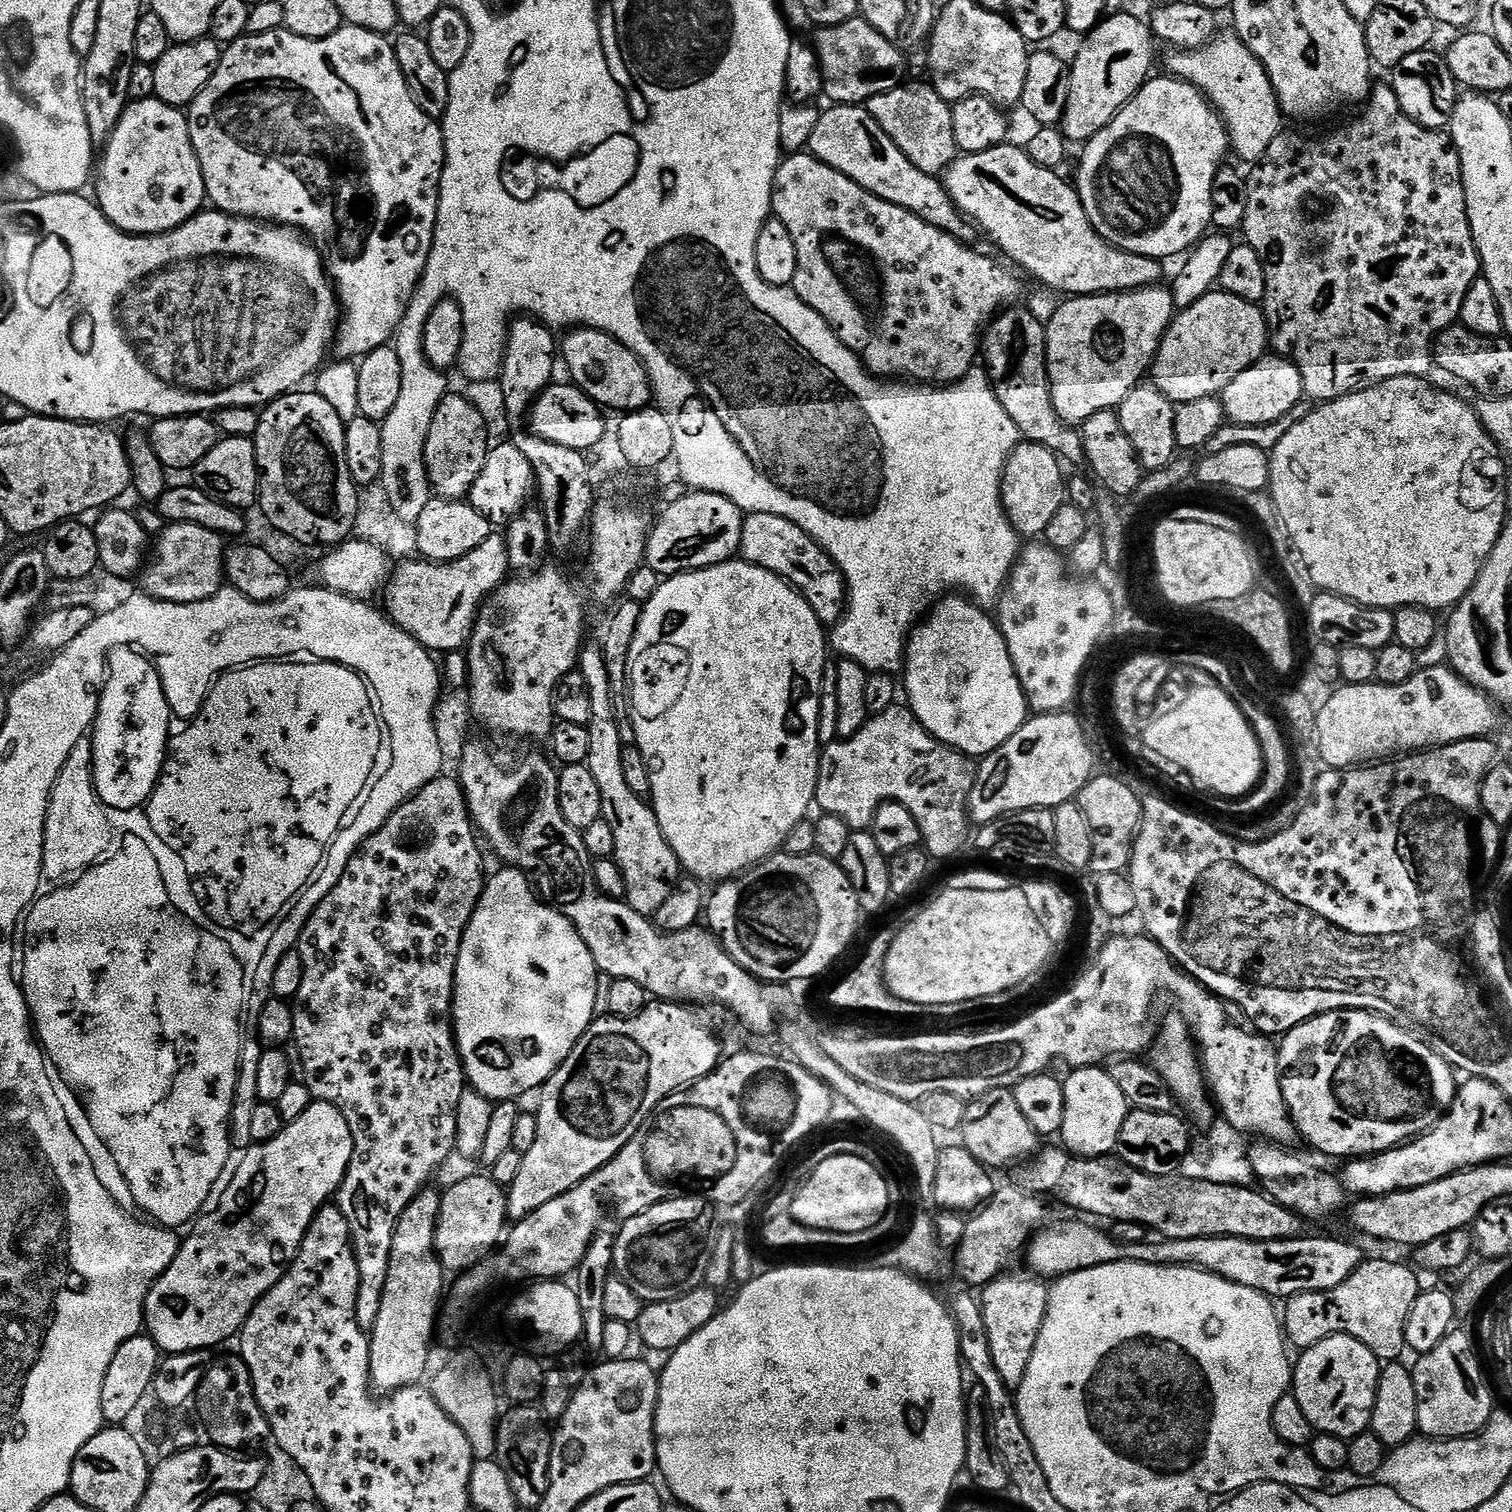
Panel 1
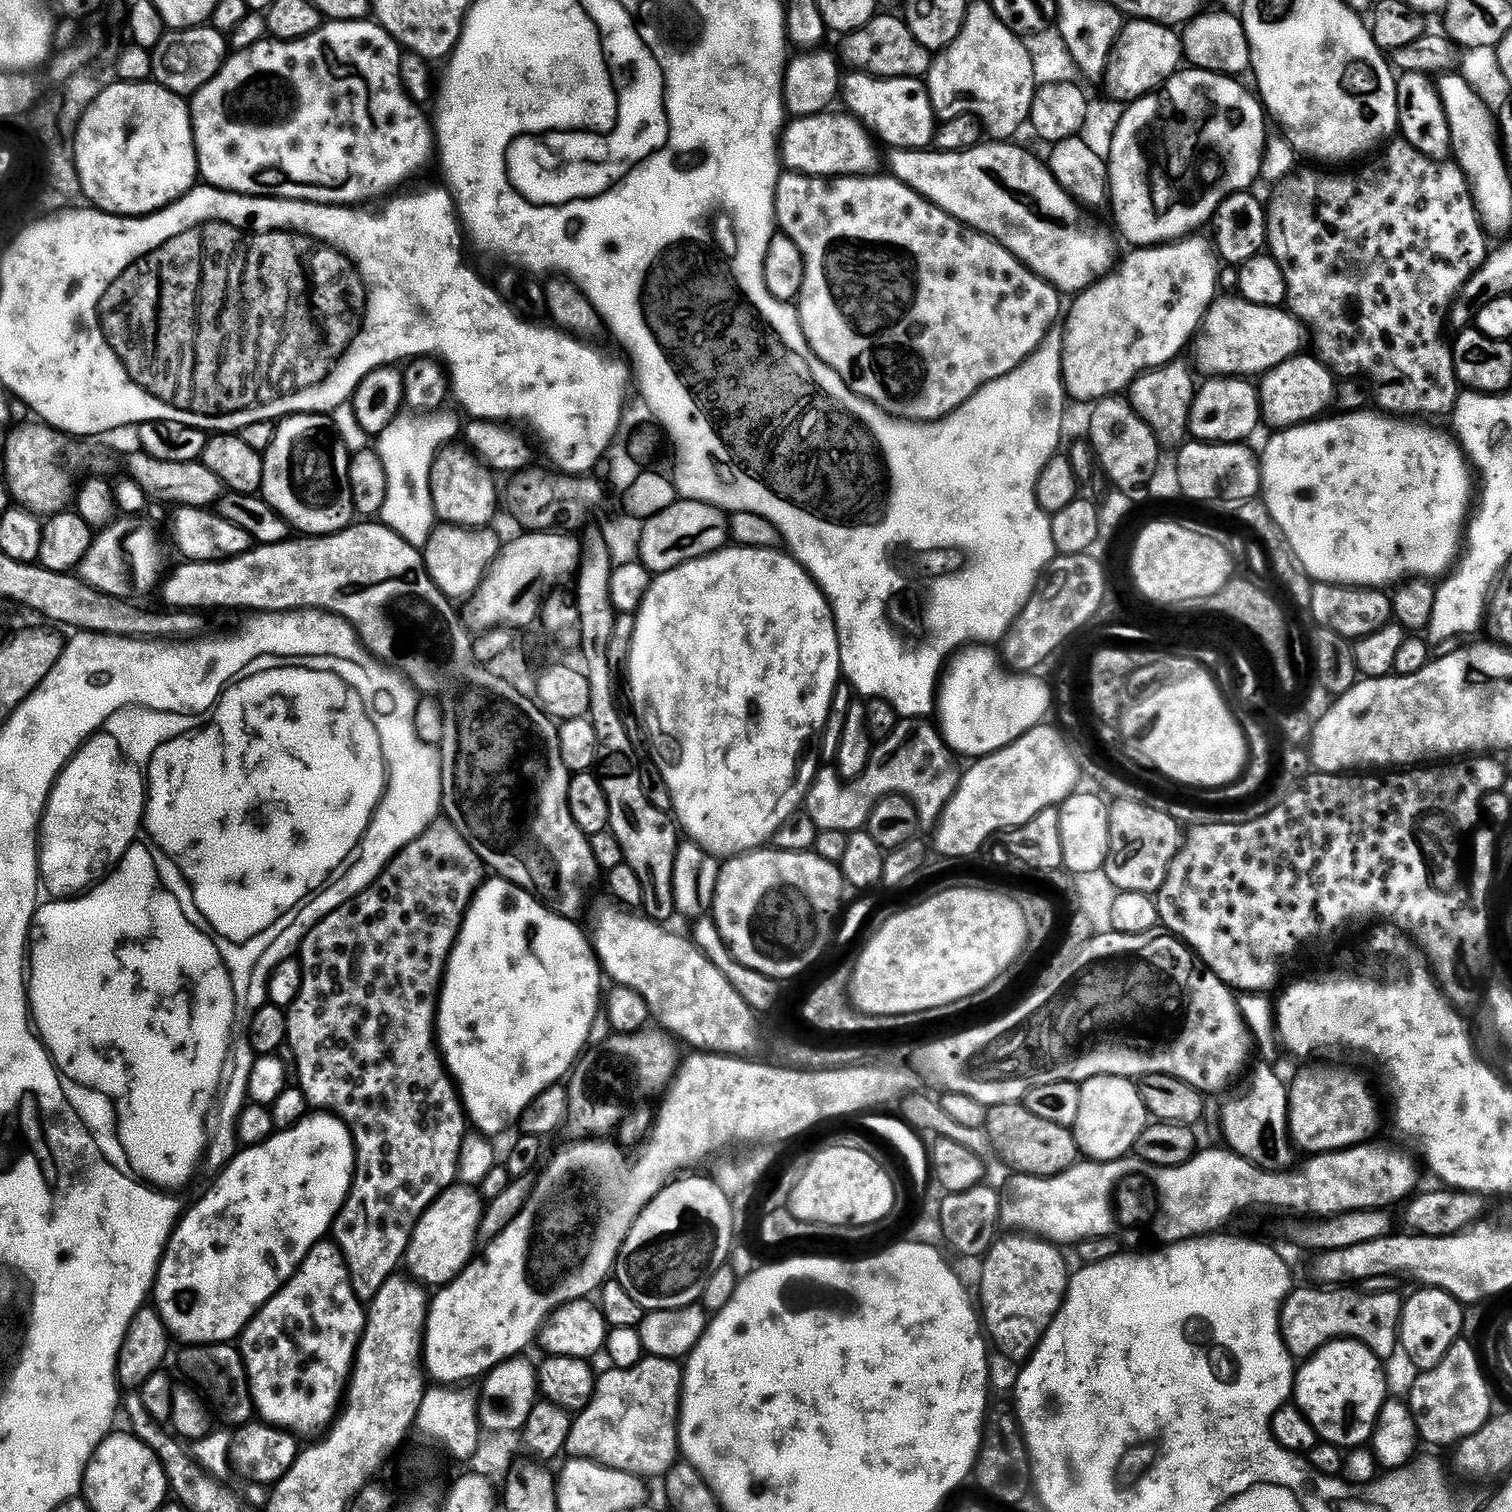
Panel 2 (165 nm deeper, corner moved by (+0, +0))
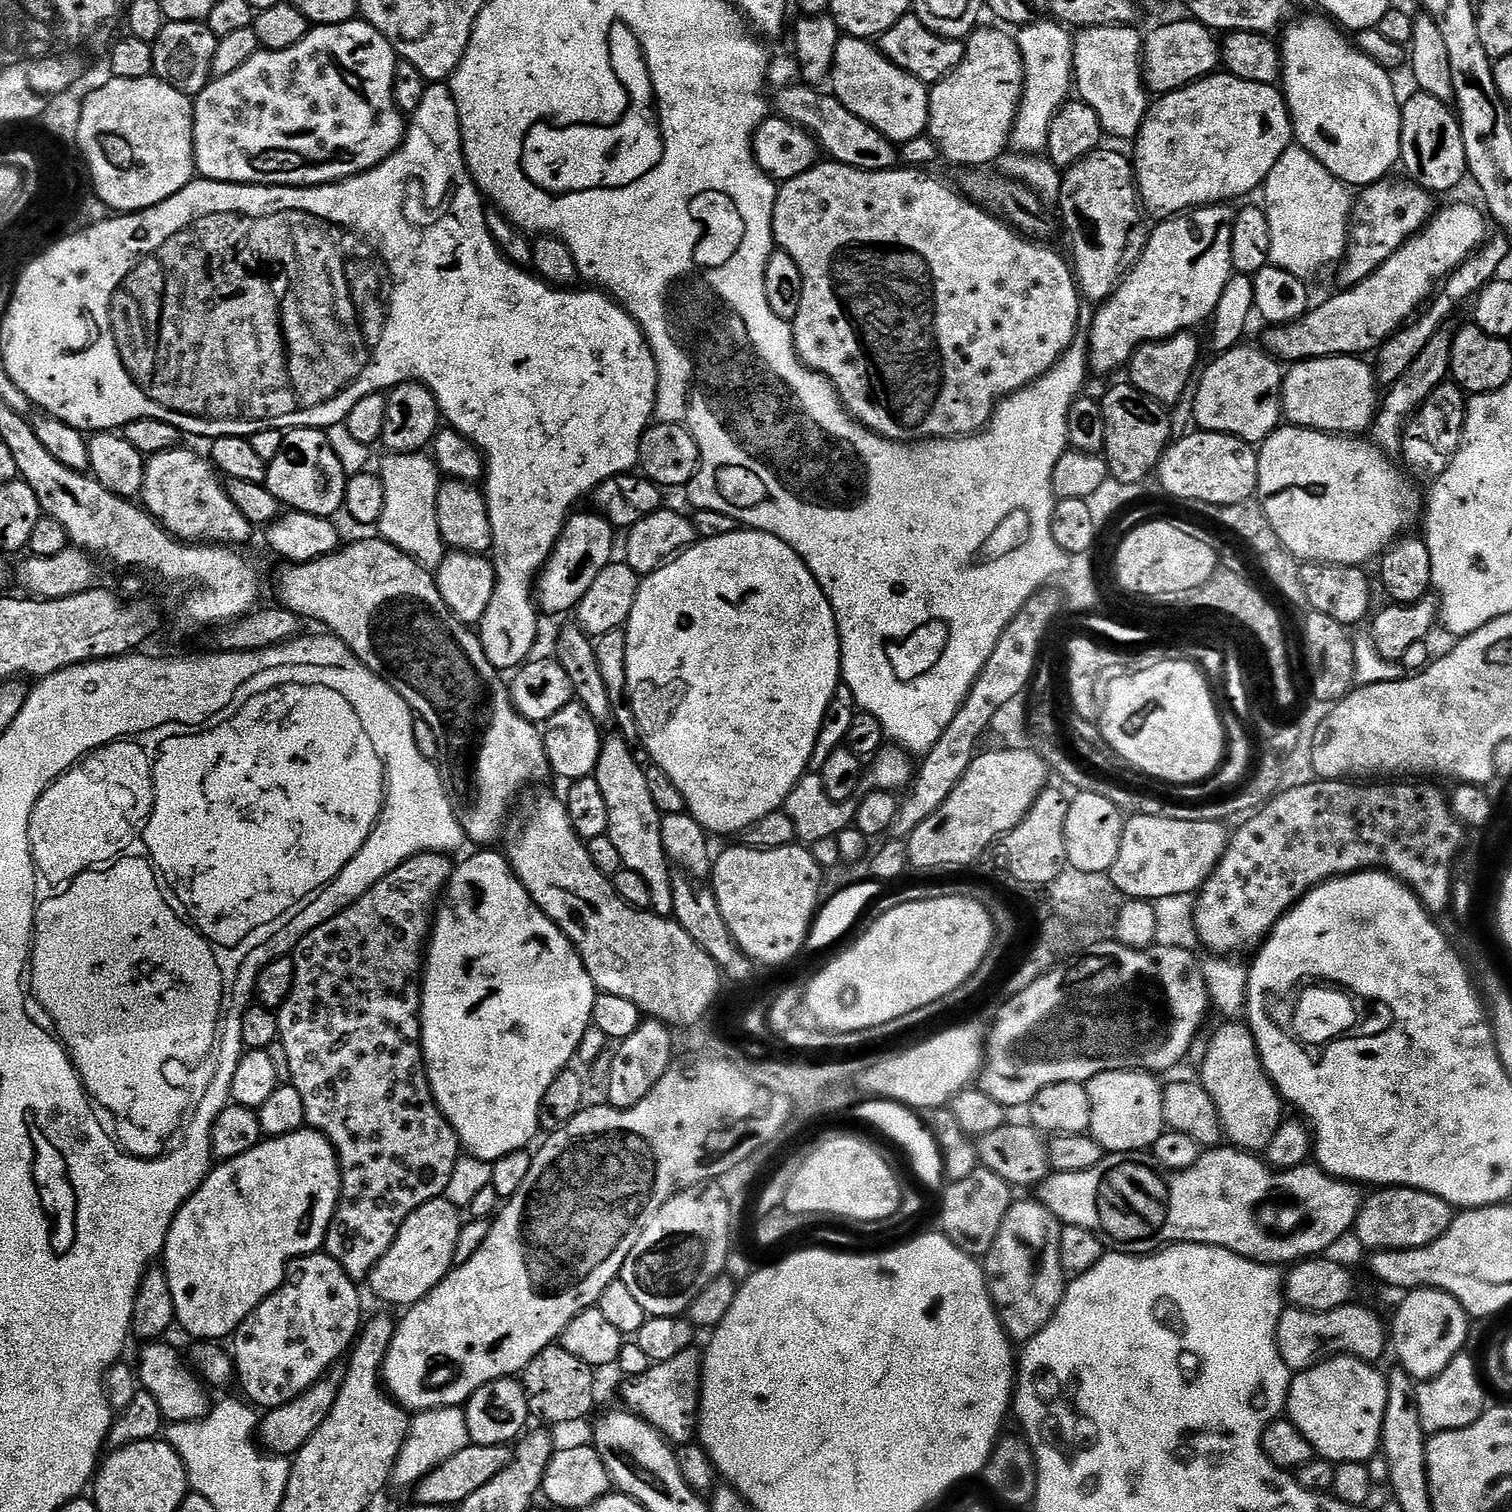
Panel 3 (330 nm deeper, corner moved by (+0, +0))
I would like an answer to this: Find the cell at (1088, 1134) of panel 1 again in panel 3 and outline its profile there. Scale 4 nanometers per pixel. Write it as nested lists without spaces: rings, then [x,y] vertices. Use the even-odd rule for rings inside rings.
[[[1119,1068],[1098,1074],[1093,1080],[1087,1081],[1086,1087],[1090,1098],[1088,1132],[1104,1147],[1105,1153],[1142,1152],[1151,1149],[1152,1144],[1158,1142],[1160,1135],[1166,1131],[1164,1111],[1162,1110],[1164,1088],[1156,1080],[1159,1079],[1150,1072]]]

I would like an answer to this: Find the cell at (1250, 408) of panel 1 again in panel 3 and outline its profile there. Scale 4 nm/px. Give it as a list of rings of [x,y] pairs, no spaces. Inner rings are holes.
[[[1327,356],[1317,360],[1301,360],[1293,363],[1292,368],[1283,373],[1280,386],[1282,416],[1289,425],[1309,428],[1315,432],[1331,432],[1341,436],[1364,434],[1378,411],[1378,385],[1371,363],[1363,364],[1356,356]]]

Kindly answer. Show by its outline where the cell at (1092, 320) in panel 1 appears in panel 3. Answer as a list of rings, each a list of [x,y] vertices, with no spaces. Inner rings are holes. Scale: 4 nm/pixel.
[[[1227,203],[1223,204],[1206,204],[1202,208],[1191,209],[1187,214],[1177,214],[1171,218],[1164,218],[1159,221],[1160,224],[1156,229],[1151,229],[1150,235],[1147,237],[1144,250],[1140,257],[1136,259],[1136,265],[1128,271],[1128,275],[1116,285],[1116,289],[1112,291],[1112,295],[1099,305],[1100,308],[1096,312],[1096,317],[1092,320],[1092,332],[1087,333],[1088,351],[1090,353],[1090,368],[1093,373],[1096,372],[1112,372],[1115,368],[1123,369],[1128,363],[1128,359],[1134,355],[1144,344],[1149,344],[1151,340],[1169,340],[1174,334],[1179,332],[1187,332],[1195,329],[1195,324],[1200,324],[1209,319],[1218,306],[1218,300],[1222,296],[1226,284],[1231,279],[1234,269],[1232,266],[1232,221],[1234,212]]]

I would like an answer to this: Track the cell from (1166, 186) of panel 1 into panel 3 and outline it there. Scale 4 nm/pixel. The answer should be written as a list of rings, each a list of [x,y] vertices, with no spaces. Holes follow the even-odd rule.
[[[1213,74],[1204,77],[1203,80],[1195,80],[1193,84],[1188,84],[1185,88],[1179,88],[1173,92],[1163,93],[1160,100],[1151,105],[1148,113],[1144,115],[1144,121],[1140,127],[1140,133],[1136,135],[1134,147],[1136,147],[1136,160],[1134,156],[1134,175],[1138,195],[1143,207],[1148,208],[1156,215],[1156,218],[1171,218],[1177,214],[1187,213],[1194,208],[1202,208],[1206,204],[1223,204],[1232,202],[1235,196],[1248,196],[1252,191],[1259,189],[1265,178],[1274,170],[1274,162],[1282,158],[1282,154],[1293,143],[1292,118],[1288,114],[1288,105],[1284,99],[1283,91],[1276,84],[1255,84],[1246,82],[1237,76],[1227,74]]]

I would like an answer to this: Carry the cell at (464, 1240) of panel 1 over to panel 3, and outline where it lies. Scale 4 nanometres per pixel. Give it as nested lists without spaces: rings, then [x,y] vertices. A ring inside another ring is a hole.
[[[439,1199],[426,1202],[414,1210],[402,1222],[390,1250],[372,1268],[366,1278],[366,1284],[380,1300],[388,1304],[417,1304],[434,1286],[444,1281],[454,1265],[454,1246],[458,1246],[458,1234],[462,1227],[461,1209],[455,1208],[449,1200]]]

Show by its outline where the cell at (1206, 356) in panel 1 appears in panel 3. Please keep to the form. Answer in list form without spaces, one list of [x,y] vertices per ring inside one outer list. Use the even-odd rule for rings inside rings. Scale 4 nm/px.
[[[1452,204],[1441,212],[1439,209],[1416,235],[1362,283],[1337,291],[1337,296],[1330,297],[1317,308],[1316,305],[1309,307],[1292,324],[1269,327],[1263,347],[1280,362],[1356,356],[1379,348],[1421,311],[1437,285],[1447,280],[1459,264],[1466,262],[1466,258],[1489,239],[1489,217],[1477,208],[1472,204]]]

